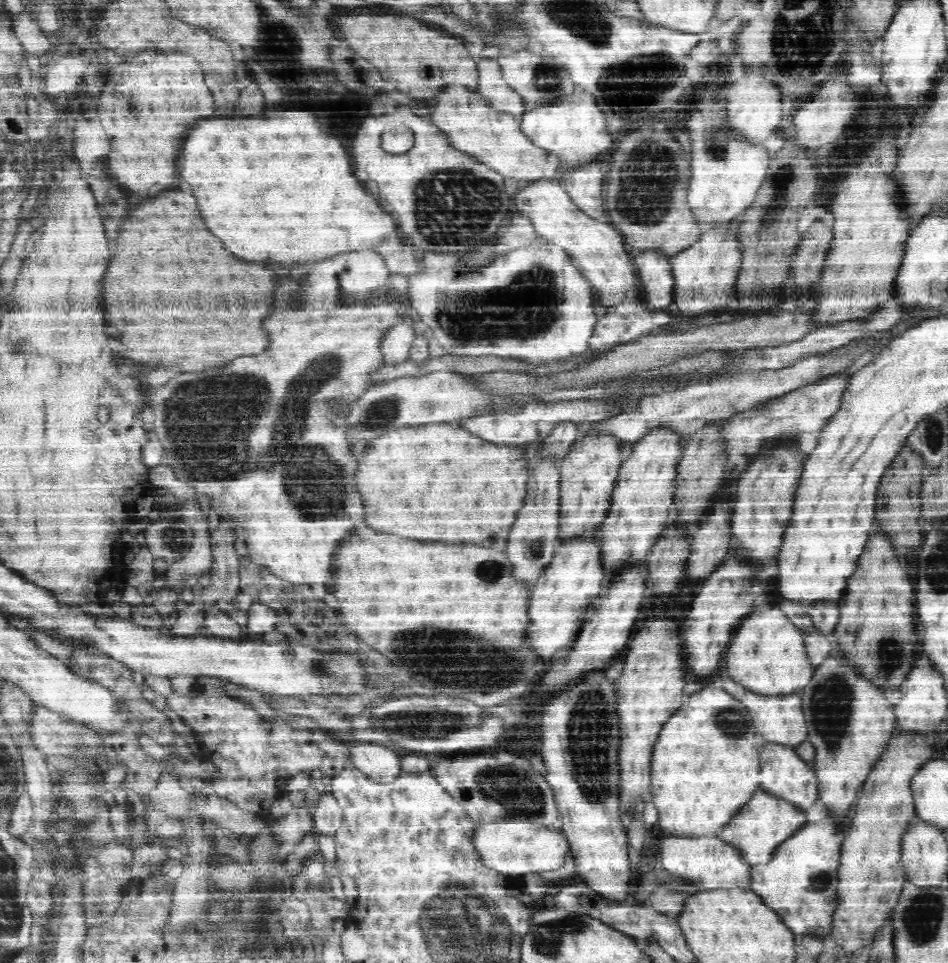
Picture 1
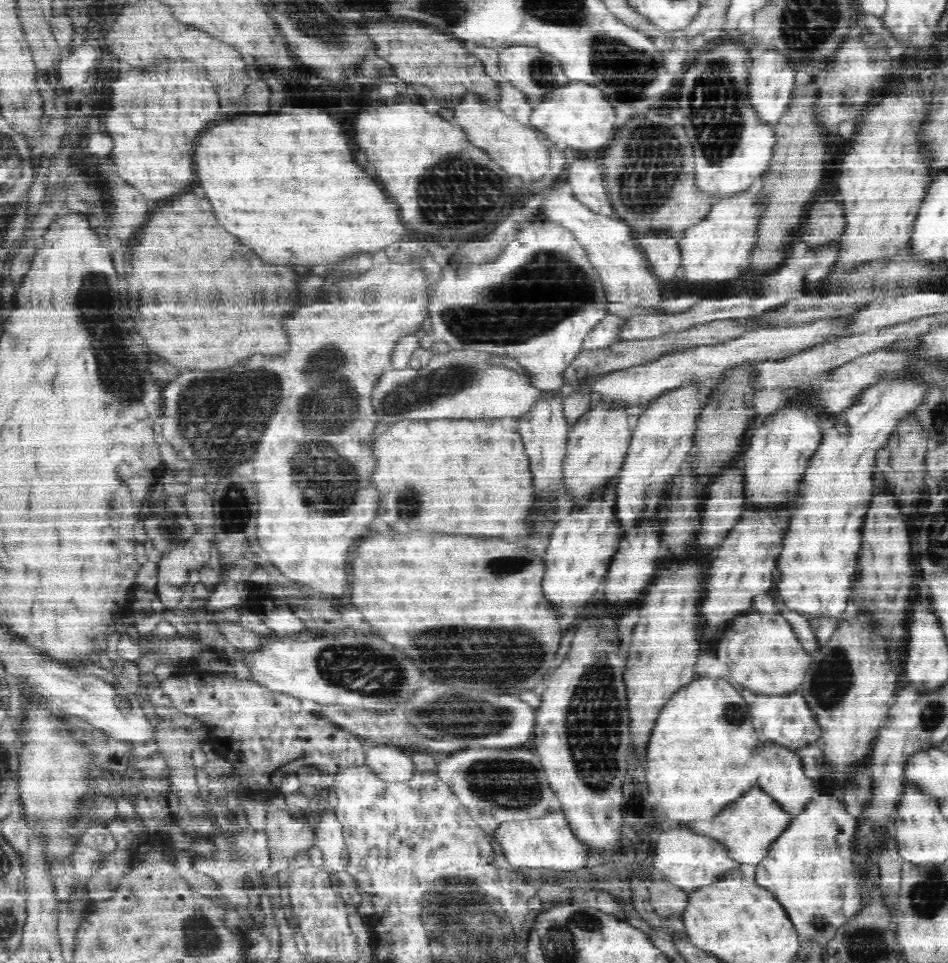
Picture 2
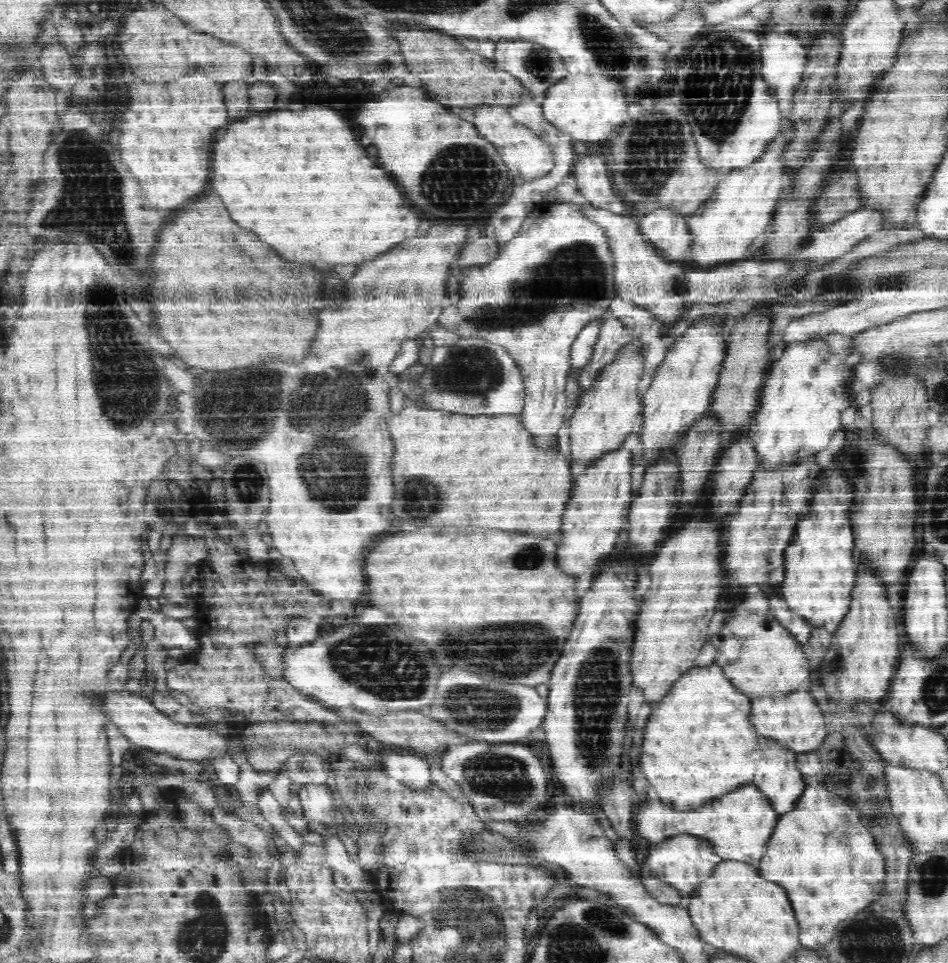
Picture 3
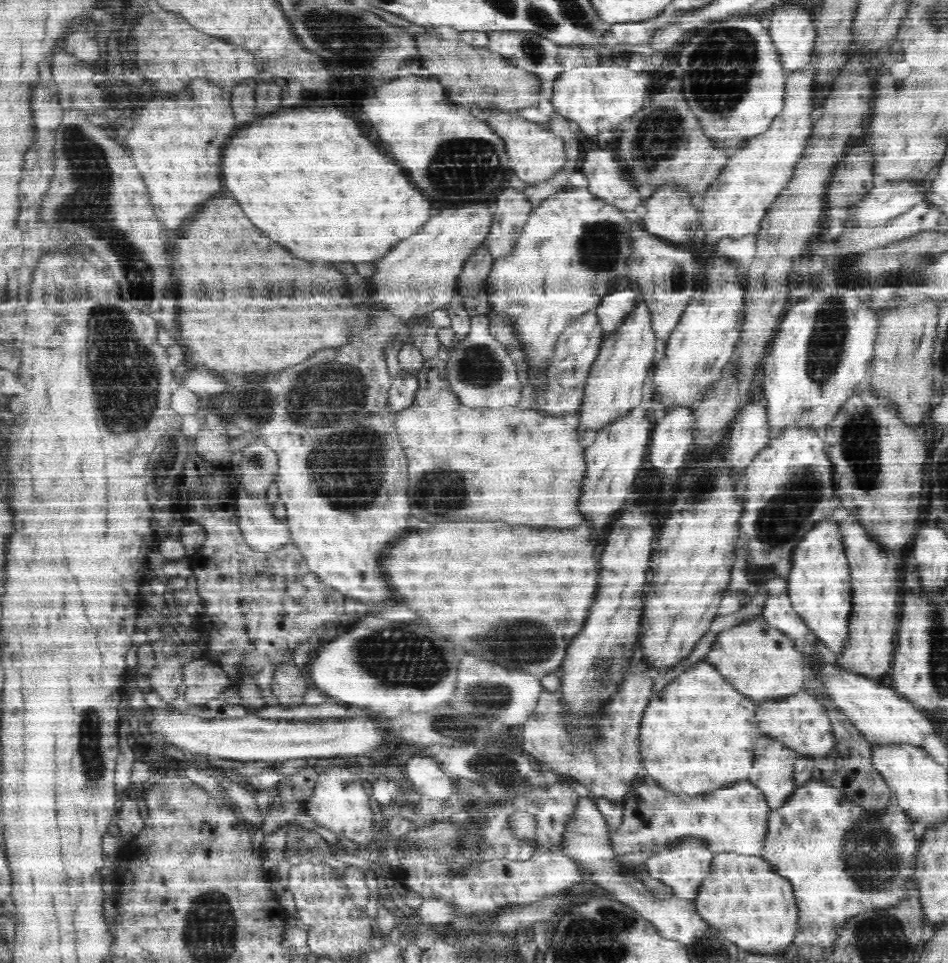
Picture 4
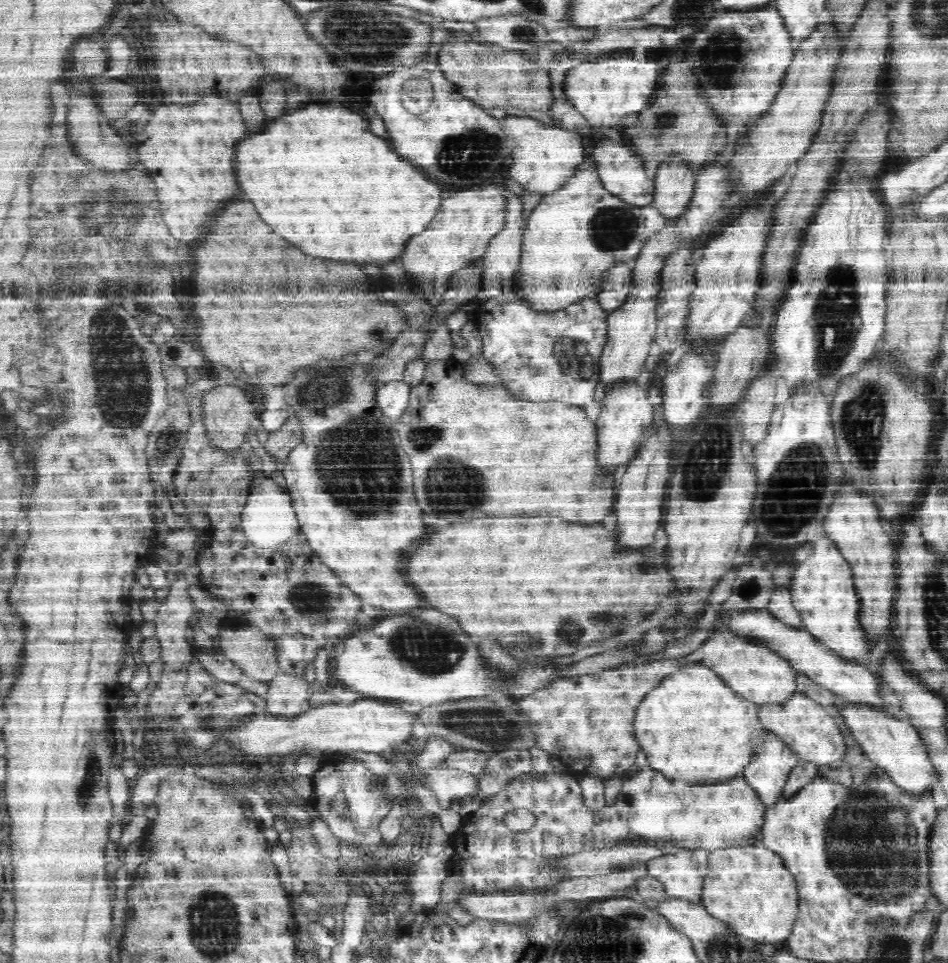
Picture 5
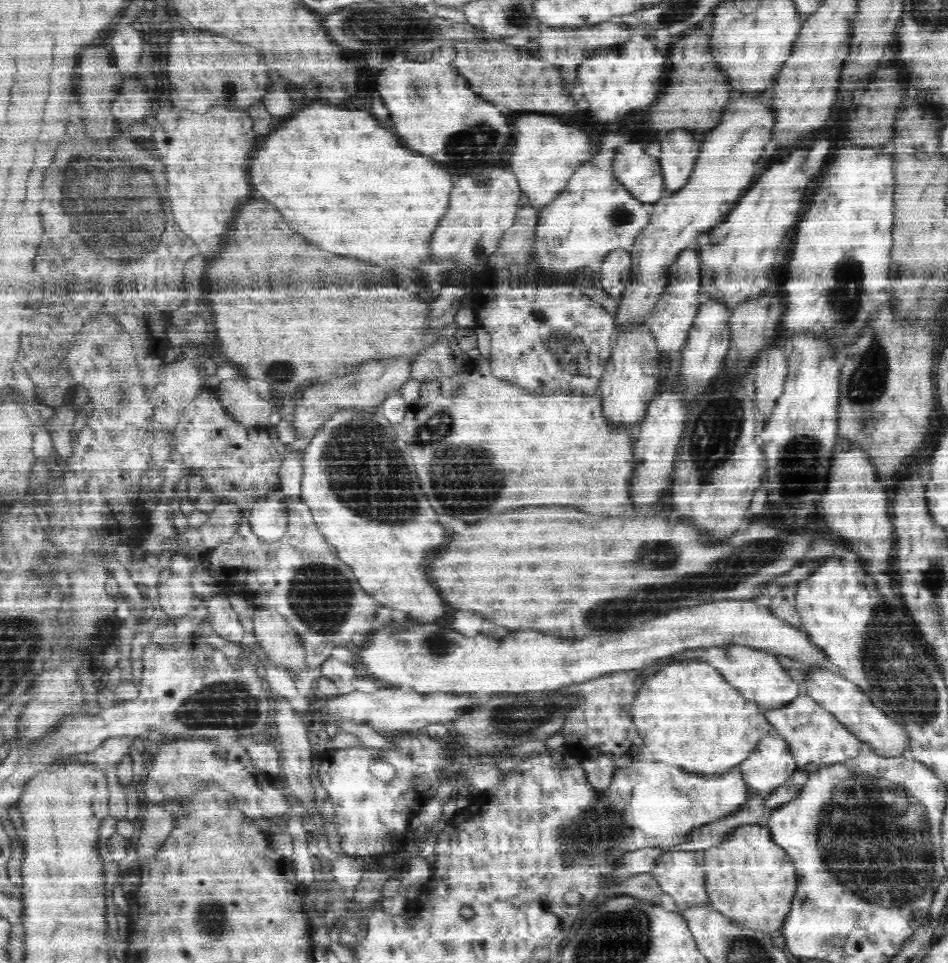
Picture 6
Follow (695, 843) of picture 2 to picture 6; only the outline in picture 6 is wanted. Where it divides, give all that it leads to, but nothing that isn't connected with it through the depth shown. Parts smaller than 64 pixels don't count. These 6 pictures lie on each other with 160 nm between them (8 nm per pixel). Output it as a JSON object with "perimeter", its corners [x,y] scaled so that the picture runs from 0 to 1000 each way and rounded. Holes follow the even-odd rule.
{"perimeter":[[[709,882],[701,885],[687,903],[696,922],[711,933],[715,948],[732,941],[749,940],[742,893],[742,884]]]}

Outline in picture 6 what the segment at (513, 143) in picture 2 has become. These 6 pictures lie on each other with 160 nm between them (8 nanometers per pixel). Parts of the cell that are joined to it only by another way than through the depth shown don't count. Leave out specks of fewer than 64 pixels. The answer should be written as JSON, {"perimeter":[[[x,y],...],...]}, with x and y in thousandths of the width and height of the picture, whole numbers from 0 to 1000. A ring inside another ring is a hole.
{"perimeter":[[[570,118],[551,120],[544,127],[544,152],[540,158],[540,177],[544,179],[557,214],[571,219],[586,208],[599,191],[609,174],[622,167],[622,144],[608,131],[593,129],[586,123],[576,123]]]}

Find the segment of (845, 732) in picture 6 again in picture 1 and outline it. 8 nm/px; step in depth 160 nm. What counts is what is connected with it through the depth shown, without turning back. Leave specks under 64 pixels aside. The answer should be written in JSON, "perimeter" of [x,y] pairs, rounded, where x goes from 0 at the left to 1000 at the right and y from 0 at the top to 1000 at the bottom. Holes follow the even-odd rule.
{"perimeter":[[[764,708],[762,710],[764,717],[772,719],[793,741],[797,758],[802,763],[806,762],[808,768],[819,773],[835,773],[842,775],[844,771],[851,768],[852,758],[848,752],[848,741],[846,741],[846,729],[844,729],[844,721],[831,721],[831,723],[802,723],[795,719],[789,719],[783,710],[778,708]]]}

